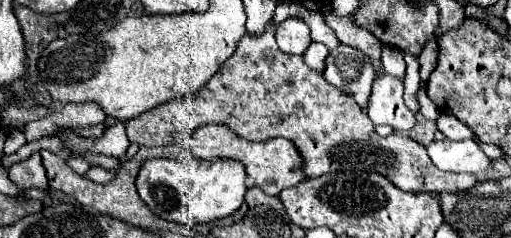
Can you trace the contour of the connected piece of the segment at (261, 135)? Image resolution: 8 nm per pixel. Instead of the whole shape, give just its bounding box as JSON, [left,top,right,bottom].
[125,23,477,193]

